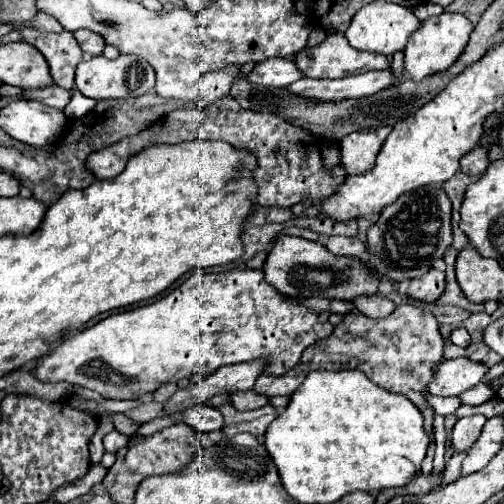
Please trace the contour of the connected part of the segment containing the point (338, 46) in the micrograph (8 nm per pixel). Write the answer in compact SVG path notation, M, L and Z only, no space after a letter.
M330 33L316 47L306 47L296 55L296 65L304 77L340 79L372 69L388 69L390 63L382 53L356 51L342 33Z

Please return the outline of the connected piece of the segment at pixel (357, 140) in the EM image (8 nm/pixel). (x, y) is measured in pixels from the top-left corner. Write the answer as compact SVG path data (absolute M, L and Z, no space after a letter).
M366 129L366 131L354 131L346 135L340 141L340 153L342 153L342 165L348 175L358 175L364 171L370 171L374 167L374 161L388 137L390 129Z

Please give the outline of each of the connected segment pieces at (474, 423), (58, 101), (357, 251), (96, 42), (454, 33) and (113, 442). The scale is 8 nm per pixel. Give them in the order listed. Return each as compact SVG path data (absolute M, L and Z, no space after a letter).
M482 415L458 419L452 429L452 441L450 441L450 451L448 451L446 459L470 449L470 445L474 445L474 441L480 437L484 423L486 423L486 417L482 417Z
M50 85L50 87L40 87L40 89L26 89L24 97L36 99L36 101L50 105L50 107L56 107L56 109L64 109L68 105L72 93L66 89L60 89L56 85Z
M330 237L326 241L326 249L334 255L346 257L362 257L366 253L366 245L356 237Z
M80 29L80 31L74 33L74 37L76 37L76 41L80 43L82 51L86 51L88 55L100 55L102 49L104 49L104 45L106 45L104 37L100 37L98 33L92 33L92 31Z
M444 11L442 15L424 19L420 23L420 29L412 33L412 37L408 37L408 43L404 47L404 69L408 77L412 77L414 81L420 81L432 73L448 69L458 59L458 55L464 51L464 47L468 45L468 37L472 29L474 29L472 21L468 21L468 17L460 13Z
M112 431L112 433L108 433L108 435L104 437L104 449L106 449L108 453L116 453L116 451L120 451L122 447L126 447L128 441L130 441L128 437L120 435L118 431Z

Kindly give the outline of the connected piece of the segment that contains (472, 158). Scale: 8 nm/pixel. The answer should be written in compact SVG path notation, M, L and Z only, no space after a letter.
M474 147L472 151L468 151L462 159L460 159L460 171L468 173L468 175L482 175L488 167L488 157L486 151L482 147Z

